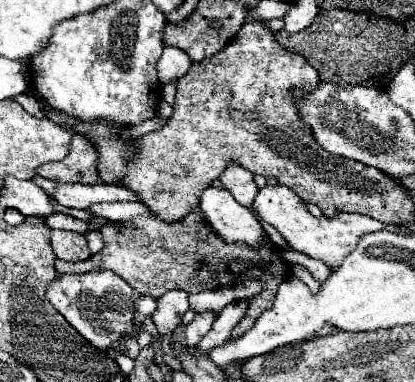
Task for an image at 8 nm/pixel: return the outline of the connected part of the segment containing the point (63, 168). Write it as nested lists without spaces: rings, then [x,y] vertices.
[[[74,135],[70,141],[68,157],[58,163],[46,163],[39,167],[36,173],[56,183],[98,183],[98,151],[86,137]]]

